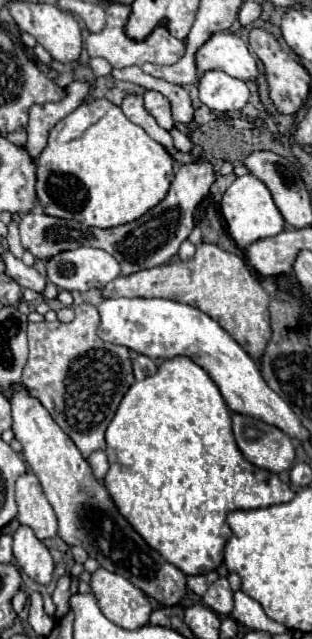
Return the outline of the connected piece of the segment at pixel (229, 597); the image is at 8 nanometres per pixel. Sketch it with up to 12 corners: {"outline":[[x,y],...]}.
{"outline":[[225,577],[209,585],[205,605],[227,617],[233,611],[233,591]]}

